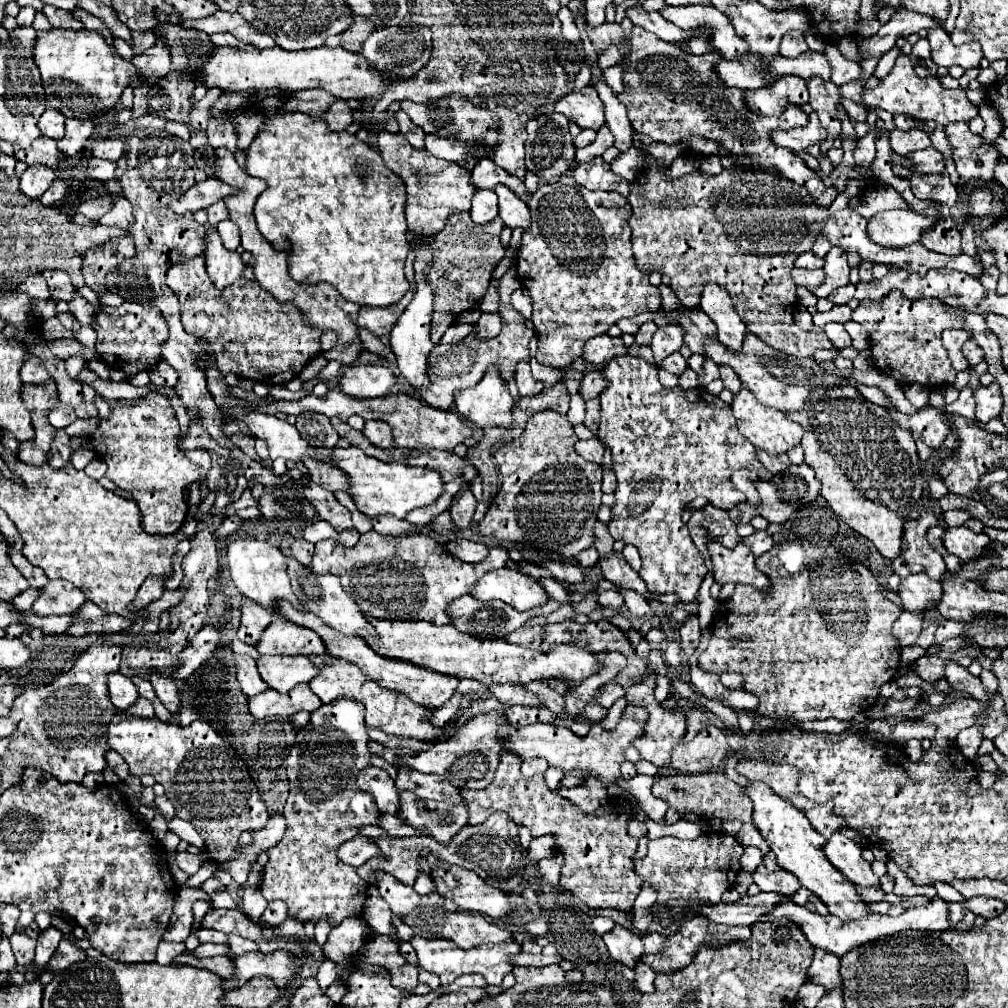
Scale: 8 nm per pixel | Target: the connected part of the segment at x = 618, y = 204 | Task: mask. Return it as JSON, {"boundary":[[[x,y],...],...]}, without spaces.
{"boundary":[[[491,157],[477,161],[471,171],[471,183],[477,189],[495,189],[497,185],[509,187],[531,211],[531,231],[523,233],[521,247],[517,253],[517,275],[521,285],[529,291],[533,299],[533,323],[539,331],[537,361],[549,367],[565,369],[573,359],[581,357],[583,345],[587,339],[607,333],[611,325],[625,317],[637,317],[645,311],[659,311],[661,299],[659,289],[649,283],[649,273],[637,265],[637,259],[631,249],[631,207],[627,199],[615,193],[589,191],[573,181],[573,177],[561,175],[557,183],[541,183],[535,193],[527,193],[525,183],[503,171],[493,163]]]}

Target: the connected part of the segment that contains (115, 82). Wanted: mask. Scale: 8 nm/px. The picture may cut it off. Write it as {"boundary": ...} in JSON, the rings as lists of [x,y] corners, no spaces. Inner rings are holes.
{"boundary":[[[49,29],[37,31],[33,59],[41,71],[45,95],[63,99],[59,109],[65,109],[65,117],[91,117],[111,111],[127,85],[139,85],[137,69],[123,61],[113,47],[103,41],[97,31],[73,31],[73,29]]]}

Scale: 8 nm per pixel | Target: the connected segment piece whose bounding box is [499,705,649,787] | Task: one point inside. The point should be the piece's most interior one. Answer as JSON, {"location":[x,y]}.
{"location":[601,751]}

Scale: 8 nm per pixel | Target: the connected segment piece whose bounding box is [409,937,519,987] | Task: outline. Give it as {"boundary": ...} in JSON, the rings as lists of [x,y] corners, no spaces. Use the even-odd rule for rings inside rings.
{"boundary":[[[413,937],[409,941],[419,957],[419,967],[423,967],[425,971],[431,971],[431,973],[437,973],[439,979],[441,979],[441,985],[447,985],[447,983],[453,983],[457,977],[465,975],[465,973],[479,973],[483,977],[491,977],[489,983],[491,985],[497,985],[501,987],[503,983],[503,977],[507,973],[511,973],[513,965],[507,961],[507,957],[515,951],[519,951],[519,945],[517,943],[507,943],[503,947],[475,947],[475,949],[461,949],[457,947],[455,943],[447,941],[447,939],[423,939],[423,937]]]}

